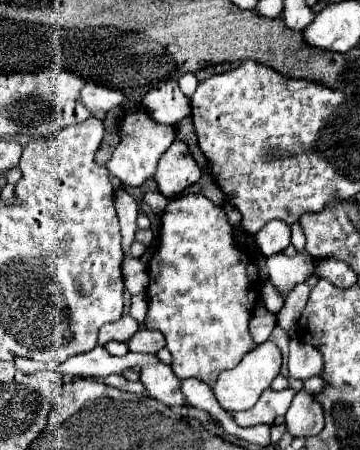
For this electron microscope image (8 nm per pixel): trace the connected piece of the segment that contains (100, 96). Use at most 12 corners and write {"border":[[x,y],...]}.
{"border":[[97,83],[81,91],[85,107],[111,111],[125,101],[123,91]]}

